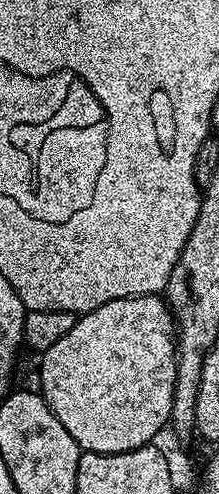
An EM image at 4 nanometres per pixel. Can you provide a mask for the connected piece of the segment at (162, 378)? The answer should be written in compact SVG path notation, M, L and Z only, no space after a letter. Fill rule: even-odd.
M137 295L131 299L113 299L108 305L100 305L100 309L87 311L60 341L41 352L40 359L42 368L38 371L37 384L40 394L83 451L111 455L144 447L153 444L162 426L169 424L178 360L176 327L165 298Z

